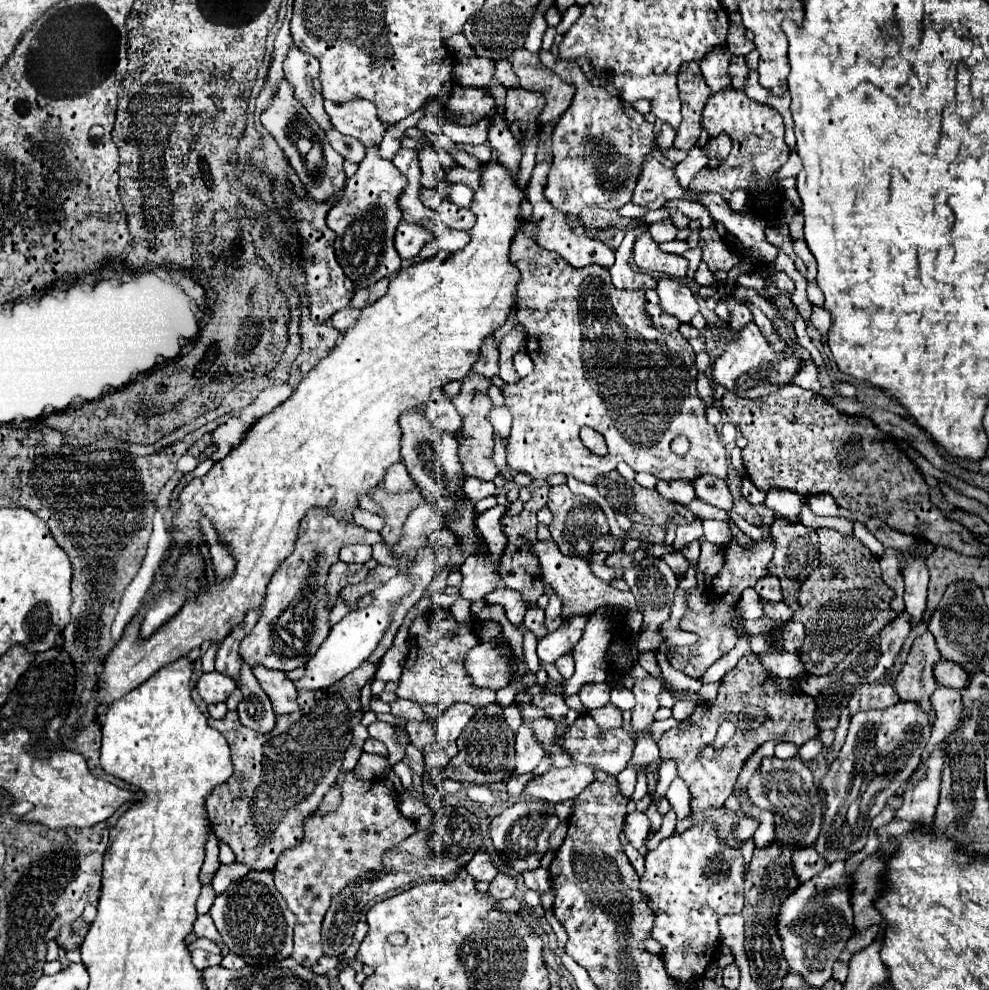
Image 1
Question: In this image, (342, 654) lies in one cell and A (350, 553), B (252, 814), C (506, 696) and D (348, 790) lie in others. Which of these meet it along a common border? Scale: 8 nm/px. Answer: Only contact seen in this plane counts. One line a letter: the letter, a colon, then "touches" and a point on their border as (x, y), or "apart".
A: apart
B: touches (336, 682)
C: apart
D: apart

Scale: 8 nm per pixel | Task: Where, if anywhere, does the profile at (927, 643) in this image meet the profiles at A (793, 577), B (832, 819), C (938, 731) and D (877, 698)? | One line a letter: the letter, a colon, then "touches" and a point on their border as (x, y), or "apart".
A: apart
B: touches (919, 708)
C: touches (932, 706)
D: touches (895, 692)

